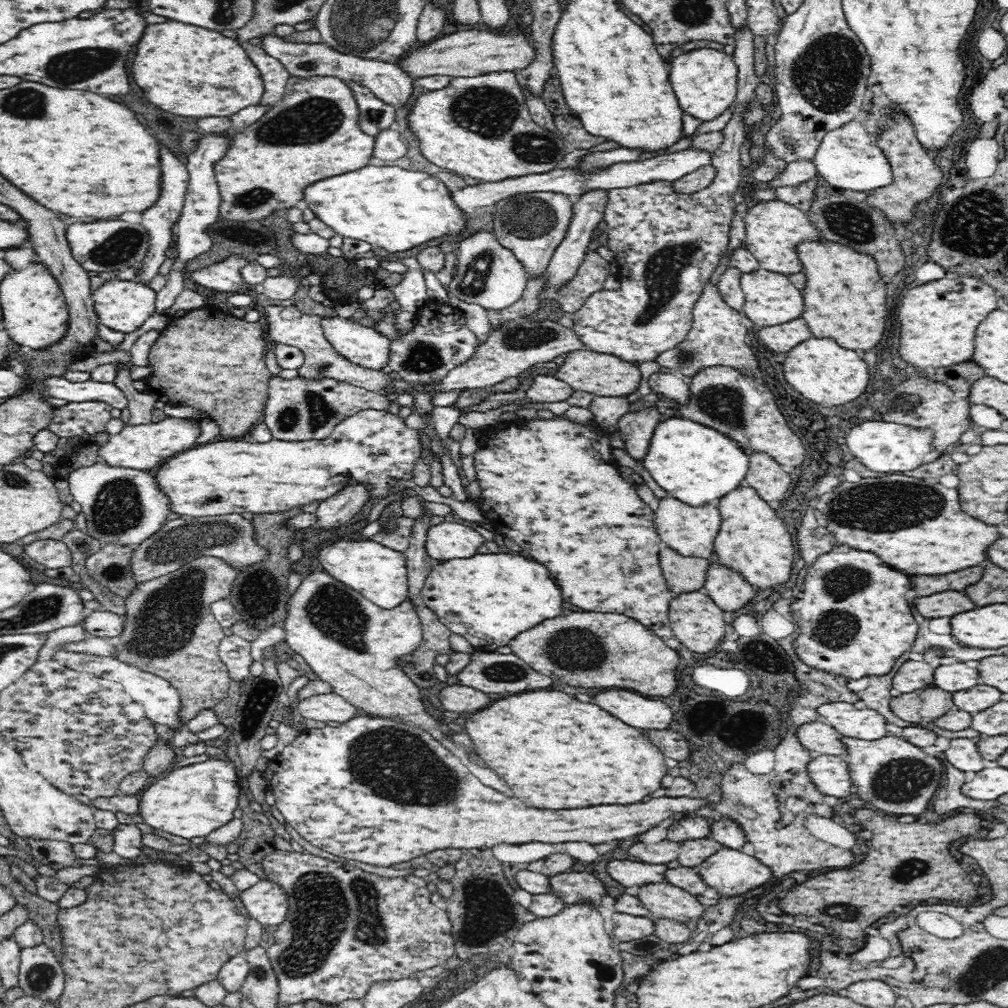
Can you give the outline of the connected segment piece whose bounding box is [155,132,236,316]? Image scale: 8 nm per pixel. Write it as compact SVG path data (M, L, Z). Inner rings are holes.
M206 132L202 133L202 138L198 140L198 146L192 154L188 154L186 169L189 173L189 184L181 212L181 217L175 224L175 236L178 249L178 257L173 261L171 270L166 278L165 286L157 292L155 300L156 314L165 315L165 310L168 310L174 302L176 296L186 288L184 282L184 265L189 260L200 256L200 254L210 250L212 247L212 239L206 232L210 224L219 220L219 204L221 196L216 183L216 173L214 173L215 164L220 160L229 147L229 142L236 136L225 136L224 132Z

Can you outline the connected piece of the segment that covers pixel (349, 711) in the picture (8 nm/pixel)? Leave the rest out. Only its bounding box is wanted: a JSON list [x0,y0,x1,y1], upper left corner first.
[296,692,362,723]

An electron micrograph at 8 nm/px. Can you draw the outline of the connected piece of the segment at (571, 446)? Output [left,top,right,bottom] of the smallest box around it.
[473,415,677,640]

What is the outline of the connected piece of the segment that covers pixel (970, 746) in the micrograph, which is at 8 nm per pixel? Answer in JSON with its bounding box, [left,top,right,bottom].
[944,738,988,773]

